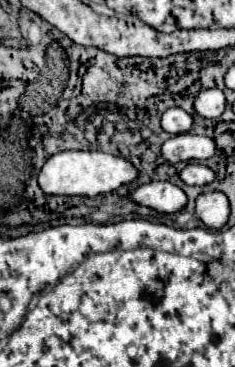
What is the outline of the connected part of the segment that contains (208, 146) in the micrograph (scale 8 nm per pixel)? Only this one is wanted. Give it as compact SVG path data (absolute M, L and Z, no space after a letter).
M191 133L175 135L161 145L161 157L171 165L191 159L209 159L213 155L215 155L215 141Z

